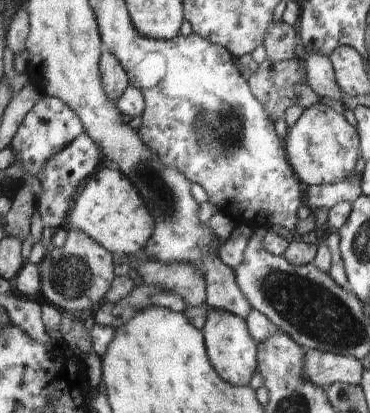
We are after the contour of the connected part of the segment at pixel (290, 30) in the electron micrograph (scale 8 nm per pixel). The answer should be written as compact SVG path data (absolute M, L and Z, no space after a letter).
M272 21L263 42L267 58L281 61L294 57L298 28L284 21Z

